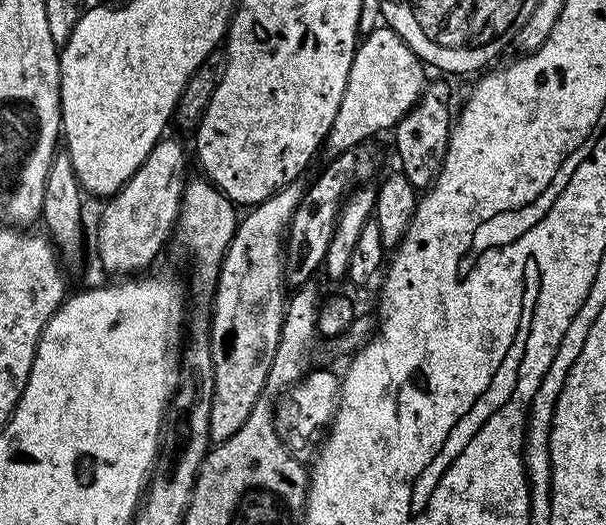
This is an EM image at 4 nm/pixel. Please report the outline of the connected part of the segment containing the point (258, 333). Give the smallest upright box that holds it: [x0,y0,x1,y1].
[209,183,303,442]

